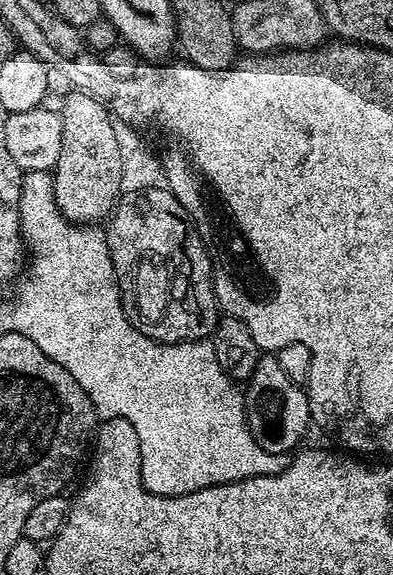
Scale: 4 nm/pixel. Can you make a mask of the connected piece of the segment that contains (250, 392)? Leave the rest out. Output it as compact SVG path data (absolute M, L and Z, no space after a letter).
M264 354L259 358L257 369L253 369L253 373L245 380L245 406L249 433L253 433L253 441L257 441L265 453L287 455L294 452L300 446L298 443L302 441L307 427L312 426L306 390L285 377L274 354Z

